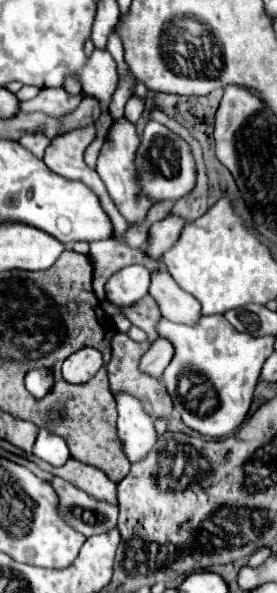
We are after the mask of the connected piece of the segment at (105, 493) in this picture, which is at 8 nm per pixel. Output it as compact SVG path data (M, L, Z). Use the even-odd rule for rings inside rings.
M69 459L63 467L51 465L49 473L59 475L61 479L73 483L75 487L79 487L81 491L85 491L87 495L91 495L99 501L107 501L111 505L117 505L115 483L111 479L107 479L107 475L95 467L89 467L77 459Z

